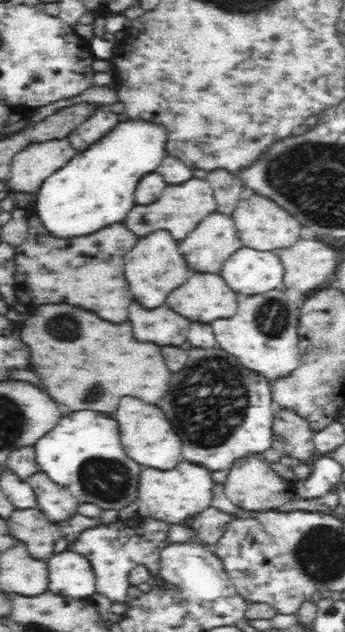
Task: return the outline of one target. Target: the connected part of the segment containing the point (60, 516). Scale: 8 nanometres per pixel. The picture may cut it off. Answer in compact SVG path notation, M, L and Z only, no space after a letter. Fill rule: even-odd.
M38 471L28 477L27 483L34 489L40 512L46 515L49 523L62 525L80 515L80 501L62 485L54 484L46 474Z

